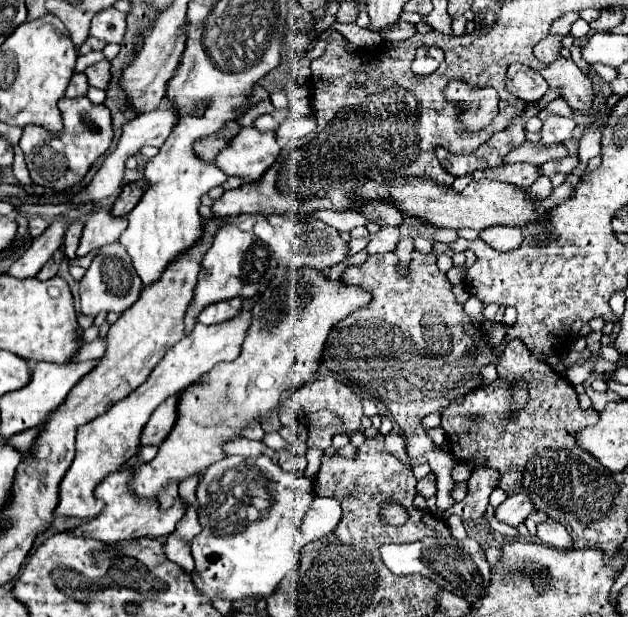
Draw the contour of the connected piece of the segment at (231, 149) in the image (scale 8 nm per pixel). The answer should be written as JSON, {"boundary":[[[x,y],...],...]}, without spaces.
{"boundary":[[[241,128],[237,136],[215,156],[215,166],[227,176],[237,176],[245,184],[257,182],[273,166],[279,156],[281,146],[275,132],[257,132],[251,128]]]}

